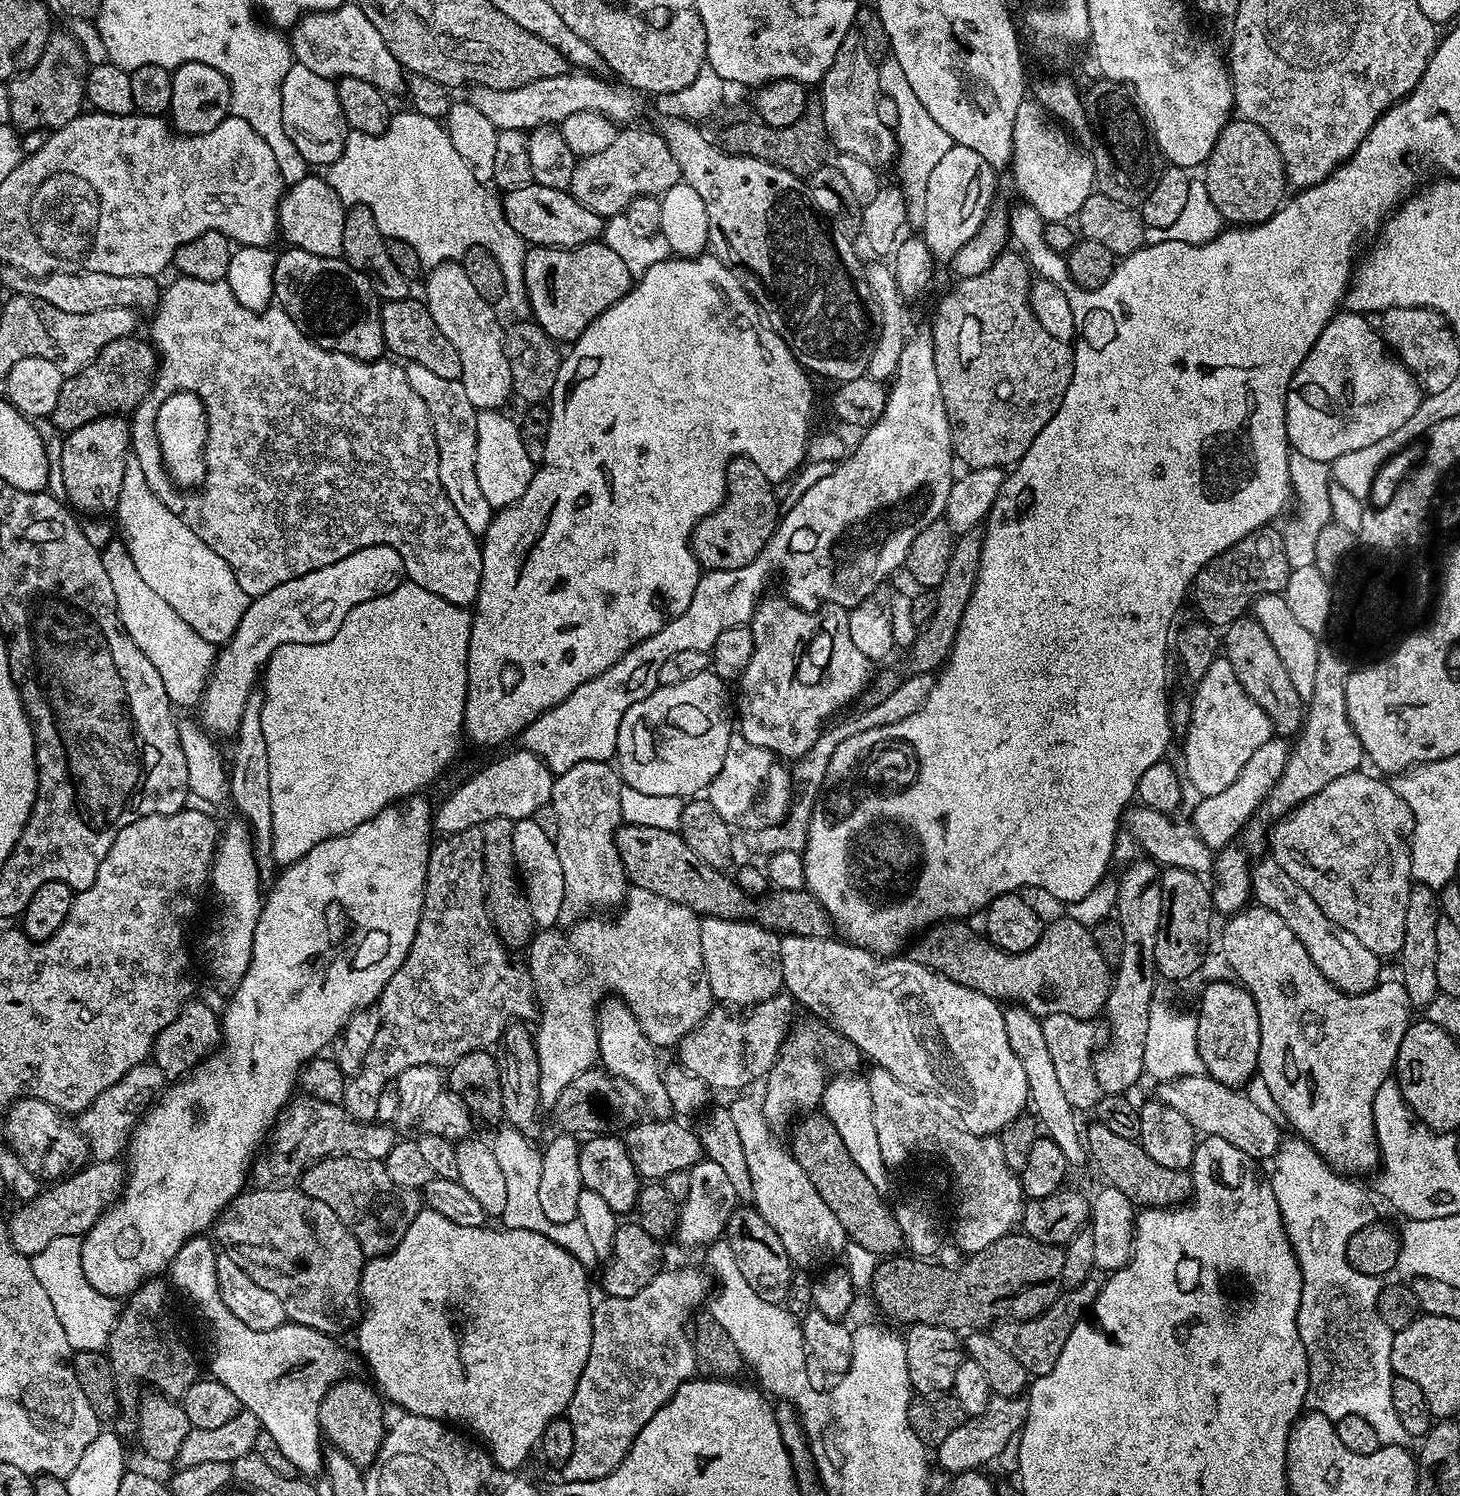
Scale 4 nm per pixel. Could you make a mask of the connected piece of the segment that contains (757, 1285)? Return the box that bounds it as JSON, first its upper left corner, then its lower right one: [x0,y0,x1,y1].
[726,1206,793,1306]

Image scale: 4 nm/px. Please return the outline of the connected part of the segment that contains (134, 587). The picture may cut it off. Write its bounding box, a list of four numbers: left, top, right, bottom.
[101,538,217,705]

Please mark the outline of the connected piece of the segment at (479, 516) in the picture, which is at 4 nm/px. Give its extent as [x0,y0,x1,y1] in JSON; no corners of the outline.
[404,364,494,538]

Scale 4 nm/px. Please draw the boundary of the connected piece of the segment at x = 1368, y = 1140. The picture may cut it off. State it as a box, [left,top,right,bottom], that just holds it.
[1220,906,1414,1178]

